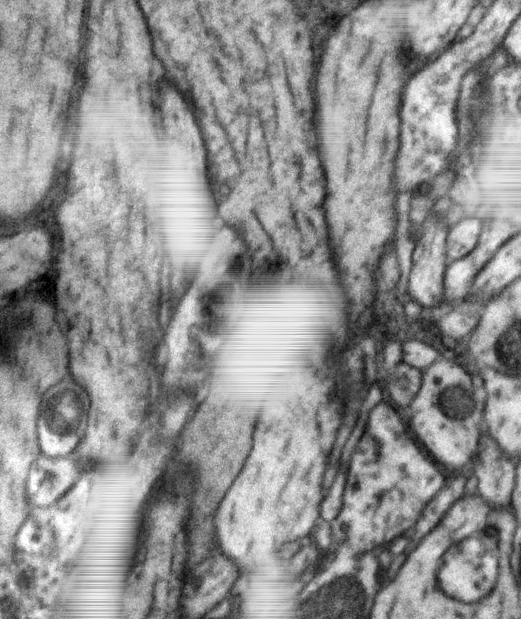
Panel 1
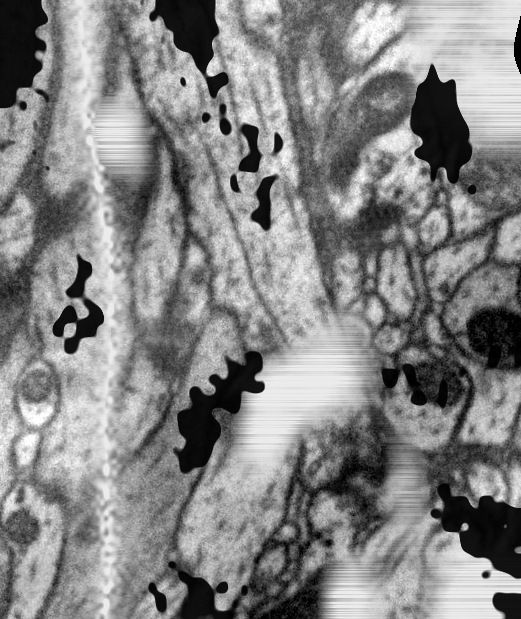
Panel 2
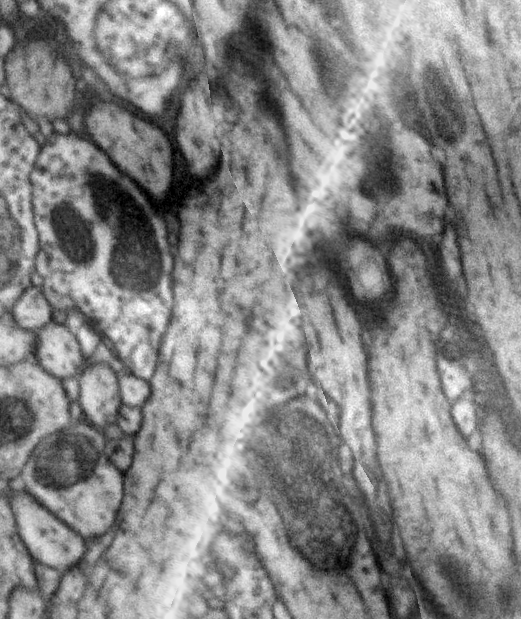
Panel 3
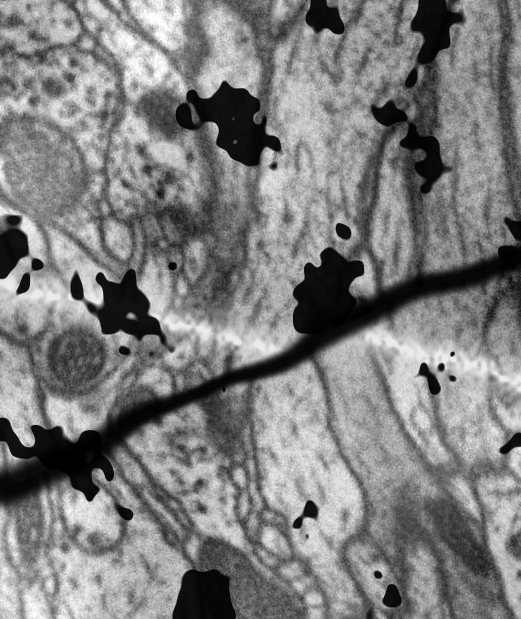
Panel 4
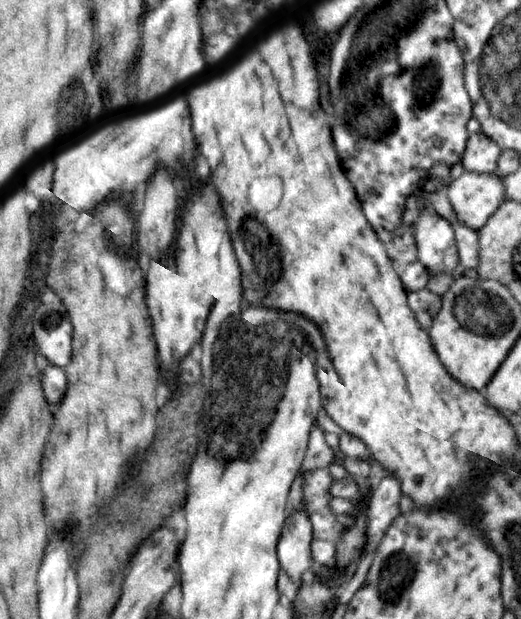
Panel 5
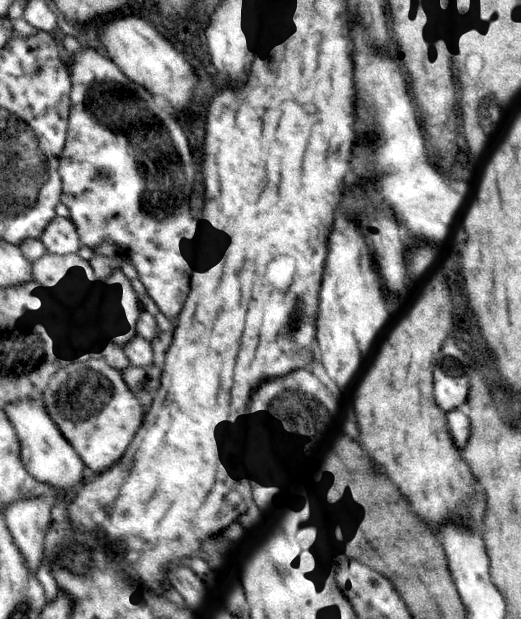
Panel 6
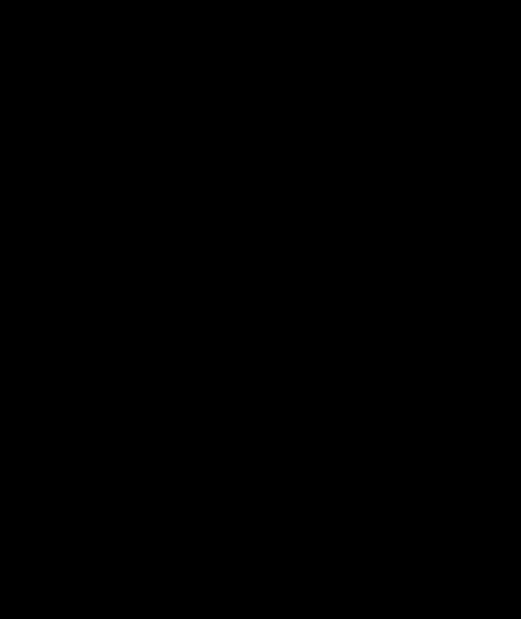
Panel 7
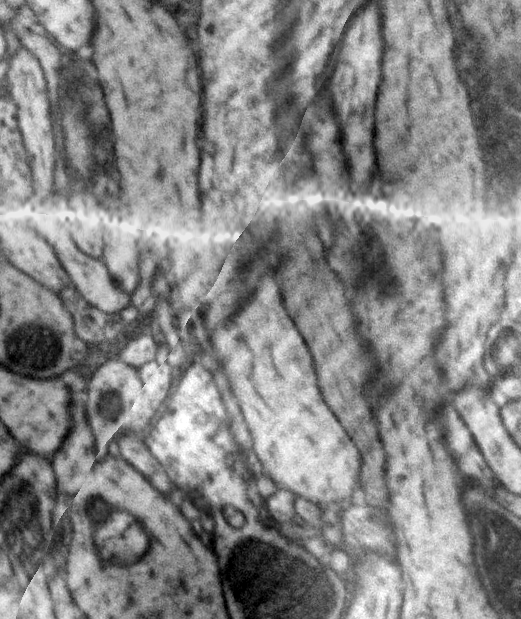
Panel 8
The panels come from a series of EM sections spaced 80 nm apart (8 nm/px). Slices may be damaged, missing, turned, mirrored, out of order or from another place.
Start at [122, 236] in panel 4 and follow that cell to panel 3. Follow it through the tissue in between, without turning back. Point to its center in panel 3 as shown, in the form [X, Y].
[34, 311]

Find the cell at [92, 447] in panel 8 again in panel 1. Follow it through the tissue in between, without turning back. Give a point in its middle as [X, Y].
[494, 473]

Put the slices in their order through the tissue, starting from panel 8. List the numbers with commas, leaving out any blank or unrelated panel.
8, 1, 4, 2, 6, 5, 3

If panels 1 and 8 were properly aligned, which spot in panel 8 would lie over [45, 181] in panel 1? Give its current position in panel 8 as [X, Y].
[488, 122]

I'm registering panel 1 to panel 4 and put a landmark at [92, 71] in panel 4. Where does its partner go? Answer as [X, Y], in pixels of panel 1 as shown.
[494, 85]

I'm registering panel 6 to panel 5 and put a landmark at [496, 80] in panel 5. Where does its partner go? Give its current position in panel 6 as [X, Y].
[30, 170]

